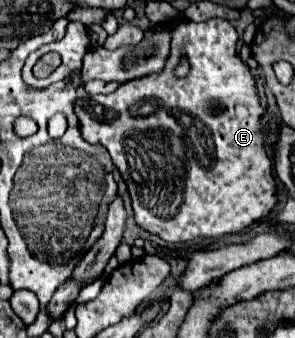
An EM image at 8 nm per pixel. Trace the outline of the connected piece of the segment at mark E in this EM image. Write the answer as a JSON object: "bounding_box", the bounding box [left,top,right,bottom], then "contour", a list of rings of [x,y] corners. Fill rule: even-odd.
{"bounding_box":[75,18,277,242],"contour":[[[211,18],[205,22],[191,22],[191,20],[177,20],[171,24],[173,26],[173,40],[171,40],[171,56],[165,64],[165,70],[157,76],[145,76],[139,80],[131,80],[127,84],[121,84],[113,94],[99,94],[99,96],[85,96],[81,100],[77,100],[75,104],[75,112],[79,116],[79,124],[81,124],[81,134],[87,142],[91,144],[101,144],[107,148],[107,152],[113,158],[115,168],[121,172],[121,178],[127,184],[129,196],[131,196],[131,204],[133,204],[133,212],[135,212],[135,222],[137,226],[141,226],[143,230],[147,230],[149,234],[157,234],[159,238],[163,238],[165,242],[187,242],[193,240],[197,236],[207,236],[207,238],[215,238],[215,236],[223,236],[223,234],[235,234],[245,230],[247,226],[251,226],[253,222],[265,218],[267,214],[273,212],[275,204],[277,204],[277,182],[273,176],[273,158],[271,154],[265,150],[265,138],[269,134],[269,126],[261,124],[263,112],[265,108],[259,102],[259,94],[255,88],[255,78],[251,74],[251,70],[247,68],[247,64],[237,56],[237,32],[235,28],[221,18]],[[183,50],[187,50],[187,62],[191,66],[187,76],[177,76],[175,68],[183,58]]]}

